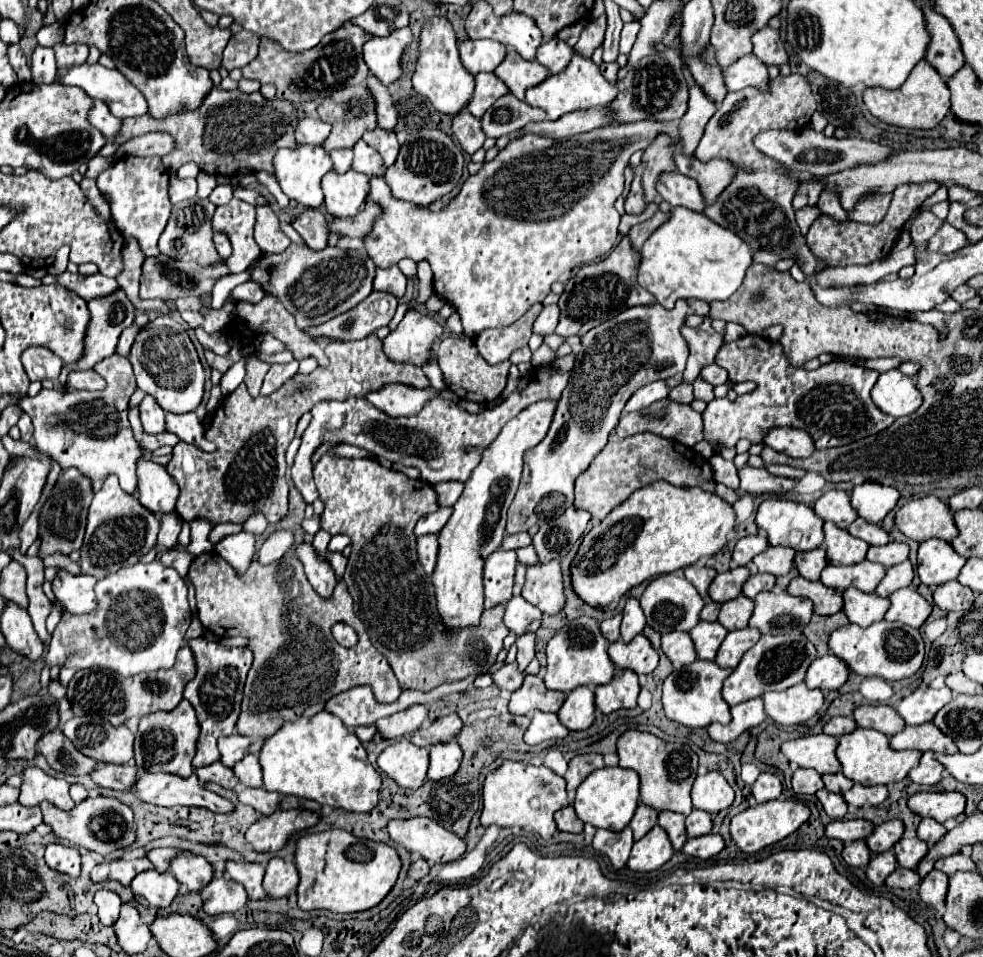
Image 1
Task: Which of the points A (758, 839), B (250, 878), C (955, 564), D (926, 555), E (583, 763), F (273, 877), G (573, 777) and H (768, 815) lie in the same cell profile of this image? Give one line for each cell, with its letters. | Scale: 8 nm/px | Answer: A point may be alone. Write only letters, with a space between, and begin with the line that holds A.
A H
B
C D
E G
F

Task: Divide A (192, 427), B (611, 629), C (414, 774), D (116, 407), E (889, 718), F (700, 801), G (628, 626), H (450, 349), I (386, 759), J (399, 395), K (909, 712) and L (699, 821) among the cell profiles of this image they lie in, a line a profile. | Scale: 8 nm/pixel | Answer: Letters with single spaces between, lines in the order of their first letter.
A
B
C I
D
E
F
G
H
J
K
L

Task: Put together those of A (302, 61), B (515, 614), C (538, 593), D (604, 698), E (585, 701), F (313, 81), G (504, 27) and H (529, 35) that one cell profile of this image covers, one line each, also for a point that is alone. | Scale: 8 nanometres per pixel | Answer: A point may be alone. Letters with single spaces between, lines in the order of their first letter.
A F
B
C
D
E
G H

